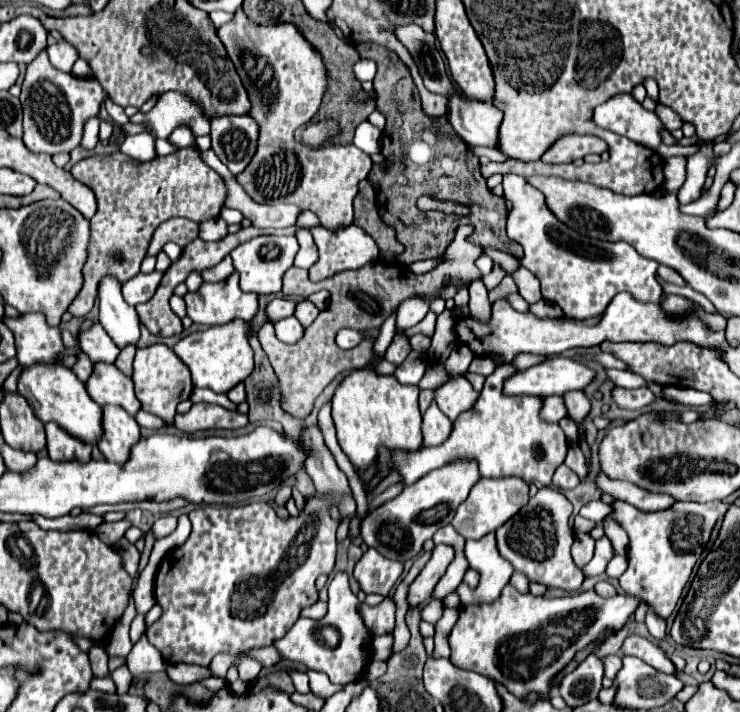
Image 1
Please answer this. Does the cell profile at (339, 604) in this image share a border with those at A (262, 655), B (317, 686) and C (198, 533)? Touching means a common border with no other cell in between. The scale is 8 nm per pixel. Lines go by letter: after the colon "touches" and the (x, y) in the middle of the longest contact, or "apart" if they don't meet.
A: touches (277, 650)
B: touches (324, 673)
C: touches (286, 632)

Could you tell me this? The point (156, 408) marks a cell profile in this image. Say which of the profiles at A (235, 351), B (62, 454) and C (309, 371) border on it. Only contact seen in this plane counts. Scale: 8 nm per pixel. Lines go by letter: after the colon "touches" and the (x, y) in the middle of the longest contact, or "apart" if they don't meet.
A: touches (185, 366)
B: apart
C: apart

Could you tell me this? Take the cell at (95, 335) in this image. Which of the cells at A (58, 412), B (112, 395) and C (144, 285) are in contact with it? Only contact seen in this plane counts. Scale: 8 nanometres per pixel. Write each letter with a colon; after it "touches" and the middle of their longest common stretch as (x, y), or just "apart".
A: apart
B: touches (104, 363)
C: apart

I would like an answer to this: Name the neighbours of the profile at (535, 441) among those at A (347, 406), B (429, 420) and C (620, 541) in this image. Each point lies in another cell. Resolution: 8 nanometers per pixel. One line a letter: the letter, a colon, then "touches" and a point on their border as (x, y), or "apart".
A: touches (387, 448)
B: touches (443, 441)
C: apart

